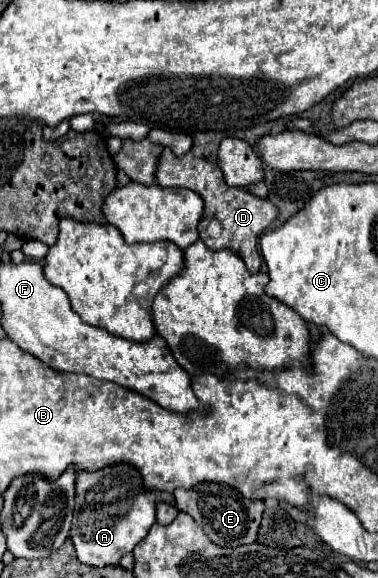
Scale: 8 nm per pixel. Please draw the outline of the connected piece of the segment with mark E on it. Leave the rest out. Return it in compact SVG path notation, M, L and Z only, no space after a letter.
M201 482L195 488L177 488L173 492L175 504L181 512L193 516L193 520L203 528L211 542L219 546L241 546L251 544L257 538L257 528L261 524L261 514L265 510L265 502L249 500L239 490L221 484L221 482Z

